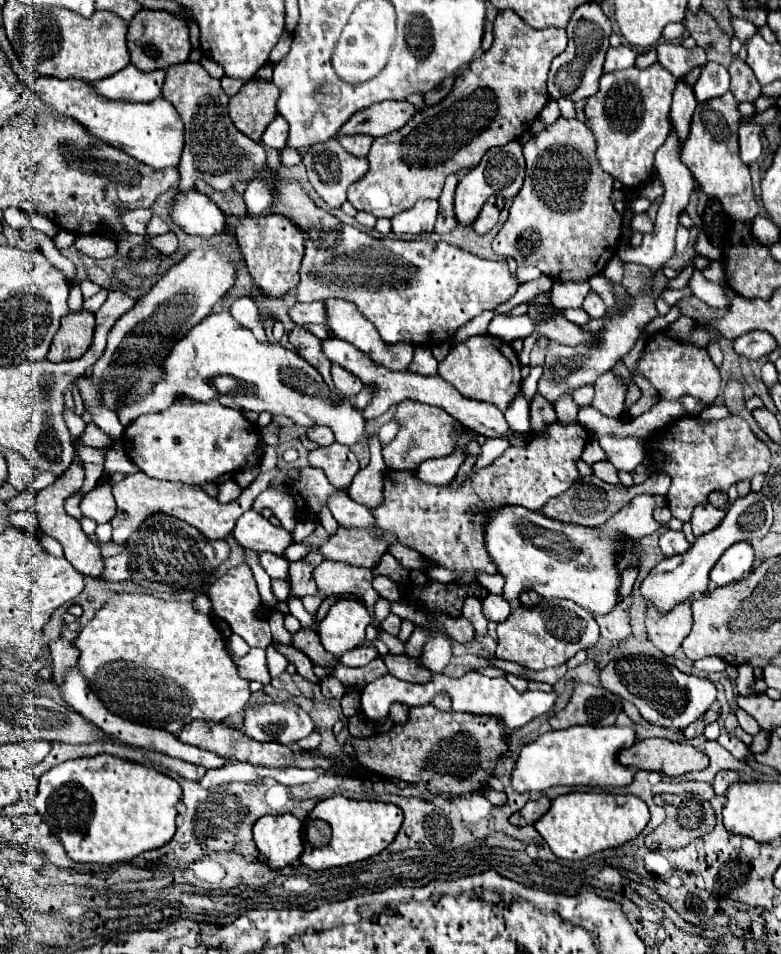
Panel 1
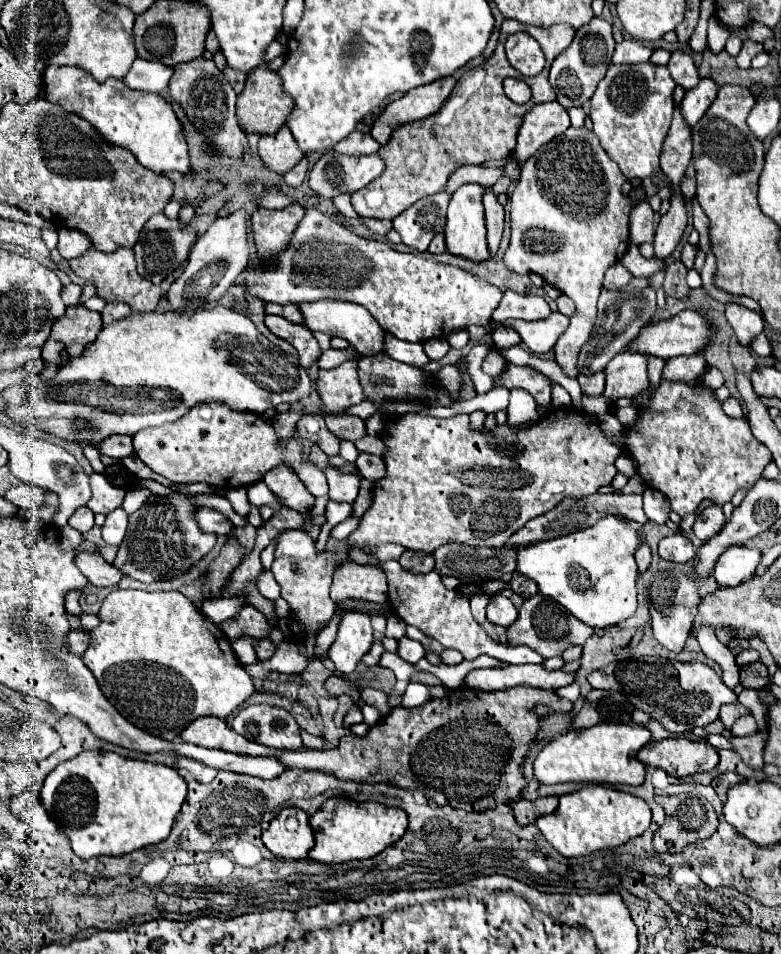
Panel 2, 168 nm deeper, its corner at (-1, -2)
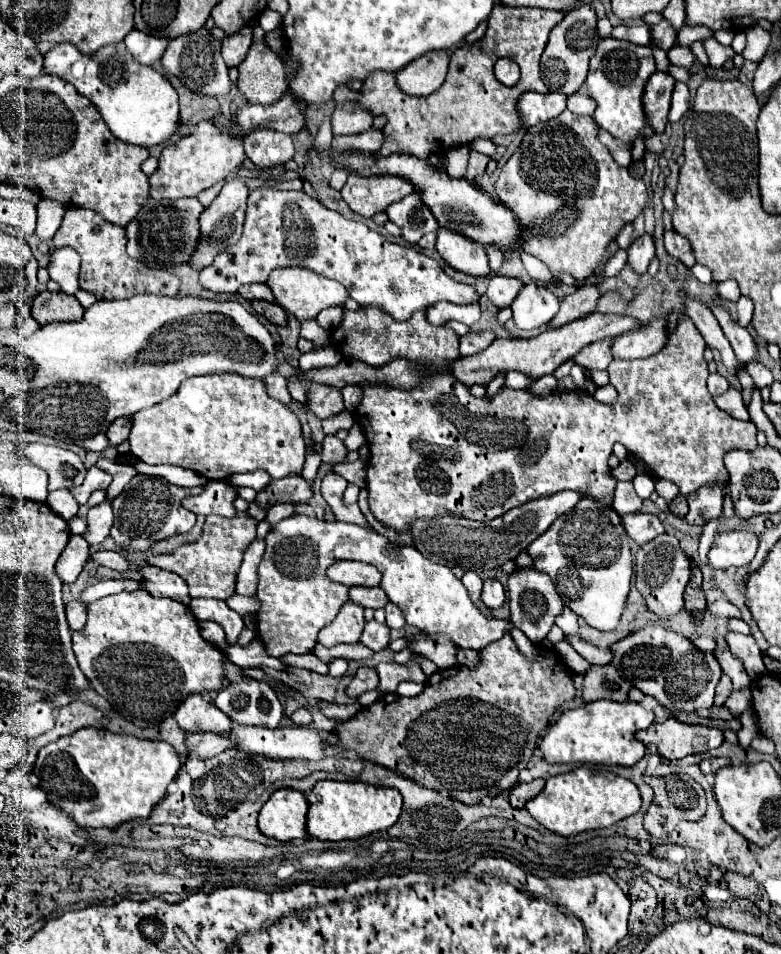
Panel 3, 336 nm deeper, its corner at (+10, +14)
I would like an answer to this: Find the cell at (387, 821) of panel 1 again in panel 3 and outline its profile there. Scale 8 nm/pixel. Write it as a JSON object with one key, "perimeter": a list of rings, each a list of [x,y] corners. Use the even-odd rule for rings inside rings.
{"perimeter":[[[321,780],[307,796],[307,836],[317,840],[357,840],[371,832],[387,830],[401,814],[401,794],[395,788],[379,788],[365,782]]]}

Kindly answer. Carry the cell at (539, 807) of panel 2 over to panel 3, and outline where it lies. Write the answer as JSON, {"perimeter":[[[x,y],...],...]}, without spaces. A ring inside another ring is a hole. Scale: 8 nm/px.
{"perimeter":[[[533,780],[529,784],[517,784],[511,794],[509,794],[509,802],[513,808],[523,808],[529,800],[533,800],[541,790],[545,788],[545,780]]]}

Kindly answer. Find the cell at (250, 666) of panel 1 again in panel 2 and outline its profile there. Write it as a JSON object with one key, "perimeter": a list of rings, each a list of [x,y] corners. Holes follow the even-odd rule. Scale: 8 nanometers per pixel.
{"perimeter":[[[246,636],[234,640],[234,642],[232,642],[232,650],[236,652],[236,658],[240,660],[240,664],[254,664],[254,662],[256,662],[254,646],[252,646],[252,642],[250,642]]]}

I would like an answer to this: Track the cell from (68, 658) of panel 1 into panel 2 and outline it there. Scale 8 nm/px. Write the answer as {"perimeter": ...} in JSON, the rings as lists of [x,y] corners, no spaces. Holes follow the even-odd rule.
{"perimeter":[[[76,628],[76,630],[70,630],[68,634],[68,644],[70,644],[70,650],[78,656],[84,654],[84,650],[88,648],[88,630],[84,628]]]}

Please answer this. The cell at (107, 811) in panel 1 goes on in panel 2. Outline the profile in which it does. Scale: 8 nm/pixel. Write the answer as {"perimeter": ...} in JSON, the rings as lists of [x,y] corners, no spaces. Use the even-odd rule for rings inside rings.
{"perimeter":[[[88,750],[56,766],[44,780],[42,802],[56,824],[68,834],[72,850],[80,858],[120,856],[168,838],[172,822],[186,798],[186,782],[178,770],[166,764],[122,758],[114,752]]]}

